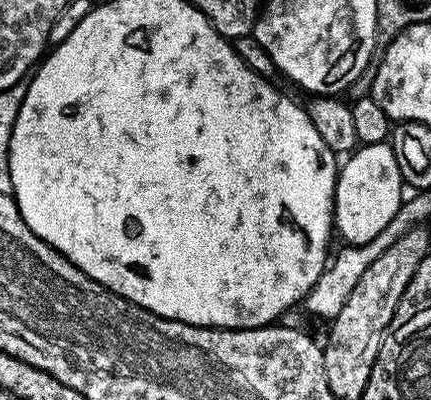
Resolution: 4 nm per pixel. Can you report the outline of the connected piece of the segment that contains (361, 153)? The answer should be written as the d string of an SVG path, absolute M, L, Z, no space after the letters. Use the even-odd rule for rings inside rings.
M391 144L360 145L345 161L348 162L339 166L336 175L334 229L341 242L358 246L370 243L398 214L406 197L406 186Z

